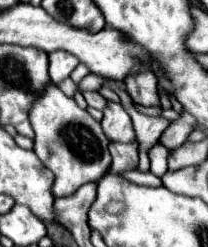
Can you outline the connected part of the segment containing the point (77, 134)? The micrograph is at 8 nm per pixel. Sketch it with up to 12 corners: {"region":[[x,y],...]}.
{"region":[[56,85],[34,101],[34,153],[72,195],[110,169],[102,125]]}

